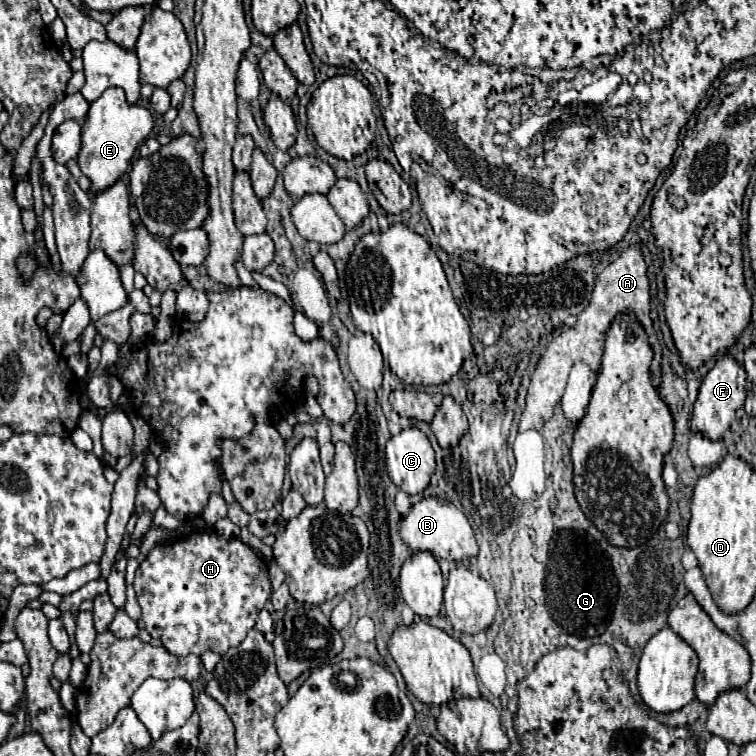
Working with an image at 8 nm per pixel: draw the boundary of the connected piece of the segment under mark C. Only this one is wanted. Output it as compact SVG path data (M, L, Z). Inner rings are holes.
M402 429L386 443L386 469L394 485L408 495L422 493L434 471L434 449L428 437L416 429Z

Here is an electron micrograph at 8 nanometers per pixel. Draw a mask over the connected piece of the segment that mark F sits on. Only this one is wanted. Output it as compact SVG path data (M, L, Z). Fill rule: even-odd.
M722 355L702 379L698 399L694 403L692 429L700 429L700 433L704 433L712 441L722 439L722 435L730 429L736 411L744 405L744 397L746 397L746 371L732 355Z

